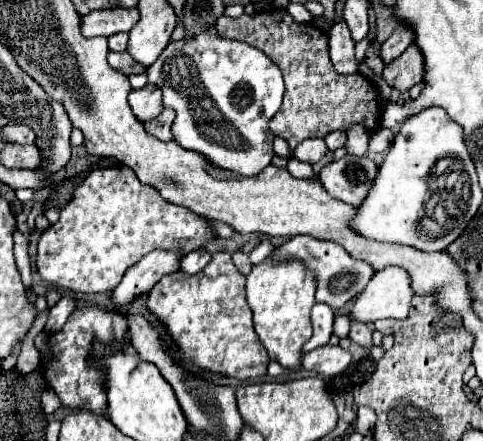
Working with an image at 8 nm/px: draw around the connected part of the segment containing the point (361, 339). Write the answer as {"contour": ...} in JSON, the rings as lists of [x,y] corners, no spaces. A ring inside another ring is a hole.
{"contour":[[[351,323],[351,333],[349,333],[349,339],[355,341],[357,345],[361,345],[367,355],[371,357],[371,347],[373,347],[373,341],[371,341],[371,329],[363,323]]]}

